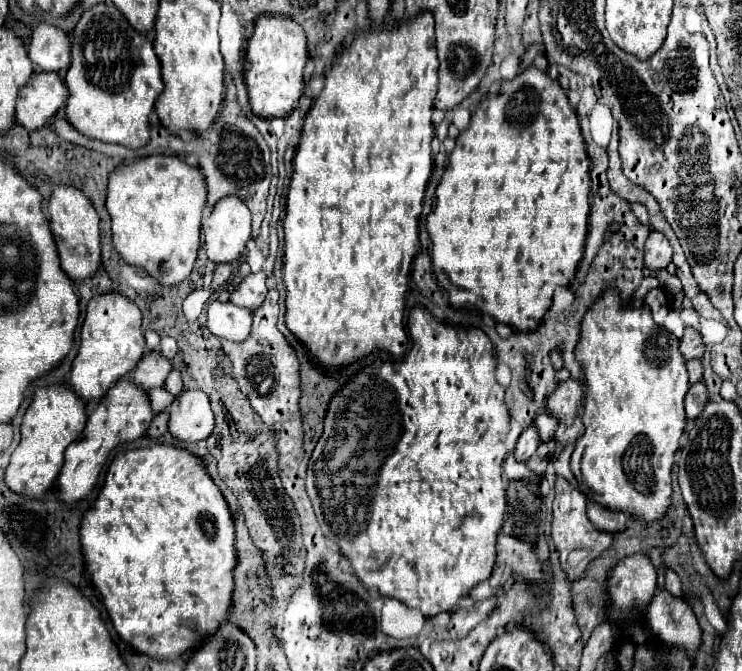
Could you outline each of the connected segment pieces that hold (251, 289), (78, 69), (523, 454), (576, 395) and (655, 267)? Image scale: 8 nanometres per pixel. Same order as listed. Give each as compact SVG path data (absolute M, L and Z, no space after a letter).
M257 272L257 274L249 274L247 278L243 278L243 282L237 286L237 290L233 290L231 294L231 302L237 306L245 306L249 310L257 310L265 296L267 296L267 282L265 282L265 274Z
M97 4L83 12L71 40L71 66L65 84L71 92L67 100L67 120L75 130L109 144L143 148L149 142L149 114L163 92L161 66L151 42L135 32L113 4Z
M535 426L525 428L517 440L517 446L515 446L515 460L519 460L519 462L529 460L529 456L537 450L537 446L539 446L537 428Z
M567 378L565 382L559 382L555 392L549 396L551 414L559 422L571 424L581 410L581 400L583 400L583 384L575 378Z
M651 230L645 242L645 266L657 274L659 270L667 268L667 264L671 262L671 254L673 250L671 250L669 240L663 234Z

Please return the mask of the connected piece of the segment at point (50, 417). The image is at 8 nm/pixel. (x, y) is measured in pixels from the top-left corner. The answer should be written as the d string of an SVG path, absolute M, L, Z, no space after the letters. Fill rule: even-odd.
M45 386L37 388L33 402L27 408L21 424L21 442L11 454L11 462L5 472L5 484L11 492L23 494L29 498L41 498L57 480L63 466L65 448L79 438L87 422L85 402L77 398L71 386Z

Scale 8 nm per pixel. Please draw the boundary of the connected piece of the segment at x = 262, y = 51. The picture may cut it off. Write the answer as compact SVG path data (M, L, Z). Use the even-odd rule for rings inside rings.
M259 16L255 22L253 36L247 44L245 54L245 84L249 94L249 104L253 112L261 118L285 118L295 110L303 94L303 70L307 64L307 36L305 30L279 16Z

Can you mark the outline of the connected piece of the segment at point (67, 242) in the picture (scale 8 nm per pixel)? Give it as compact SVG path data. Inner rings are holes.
M57 186L51 194L49 202L45 204L45 212L51 222L51 230L57 242L57 250L61 256L61 268L73 282L83 282L95 276L101 268L101 236L99 236L99 216L91 202L85 198L83 192Z

